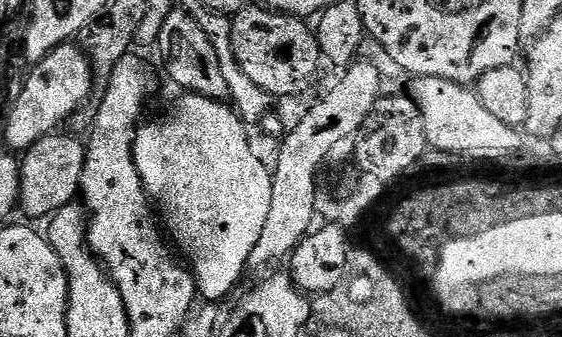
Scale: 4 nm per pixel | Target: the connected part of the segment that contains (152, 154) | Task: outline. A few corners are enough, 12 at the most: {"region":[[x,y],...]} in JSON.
{"region":[[185,92],[133,159],[198,295],[246,273],[273,175],[224,101]]}

